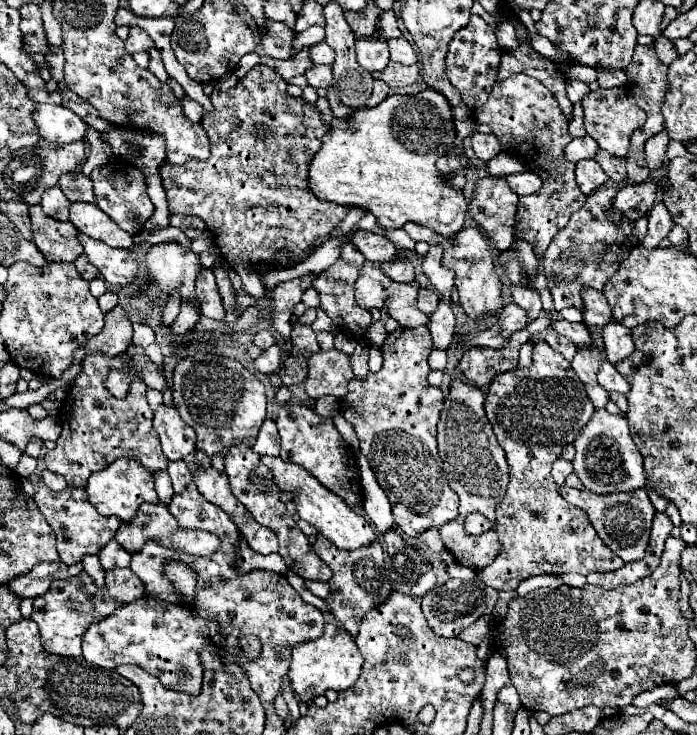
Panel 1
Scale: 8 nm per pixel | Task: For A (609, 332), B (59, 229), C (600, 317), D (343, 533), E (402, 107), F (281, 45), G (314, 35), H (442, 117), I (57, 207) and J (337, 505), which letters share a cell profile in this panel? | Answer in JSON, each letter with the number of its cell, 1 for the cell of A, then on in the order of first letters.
{"A":1,"B":2,"C":3,"D":4,"E":5,"F":6,"G":7,"H":5,"I":8,"J":4}

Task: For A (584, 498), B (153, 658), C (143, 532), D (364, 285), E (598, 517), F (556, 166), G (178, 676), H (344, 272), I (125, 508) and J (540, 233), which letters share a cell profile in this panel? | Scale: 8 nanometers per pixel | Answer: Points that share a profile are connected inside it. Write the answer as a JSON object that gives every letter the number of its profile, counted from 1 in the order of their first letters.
{"A":1,"B":2,"C":3,"D":4,"E":1,"F":5,"G":2,"H":6,"I":7,"J":5}

